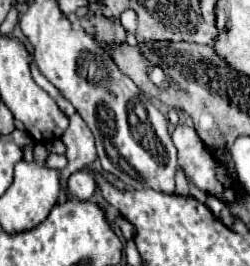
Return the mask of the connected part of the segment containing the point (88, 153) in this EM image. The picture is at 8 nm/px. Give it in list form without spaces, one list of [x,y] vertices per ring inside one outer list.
[[[75,113],[71,117],[71,123],[69,123],[69,127],[67,127],[67,131],[61,139],[67,145],[67,159],[69,159],[67,167],[61,171],[61,185],[65,189],[67,199],[71,199],[71,193],[67,191],[69,175],[73,175],[75,171],[81,171],[87,165],[91,165],[97,159],[97,151],[95,151],[93,135],[91,135],[87,123],[79,117],[79,113]]]

